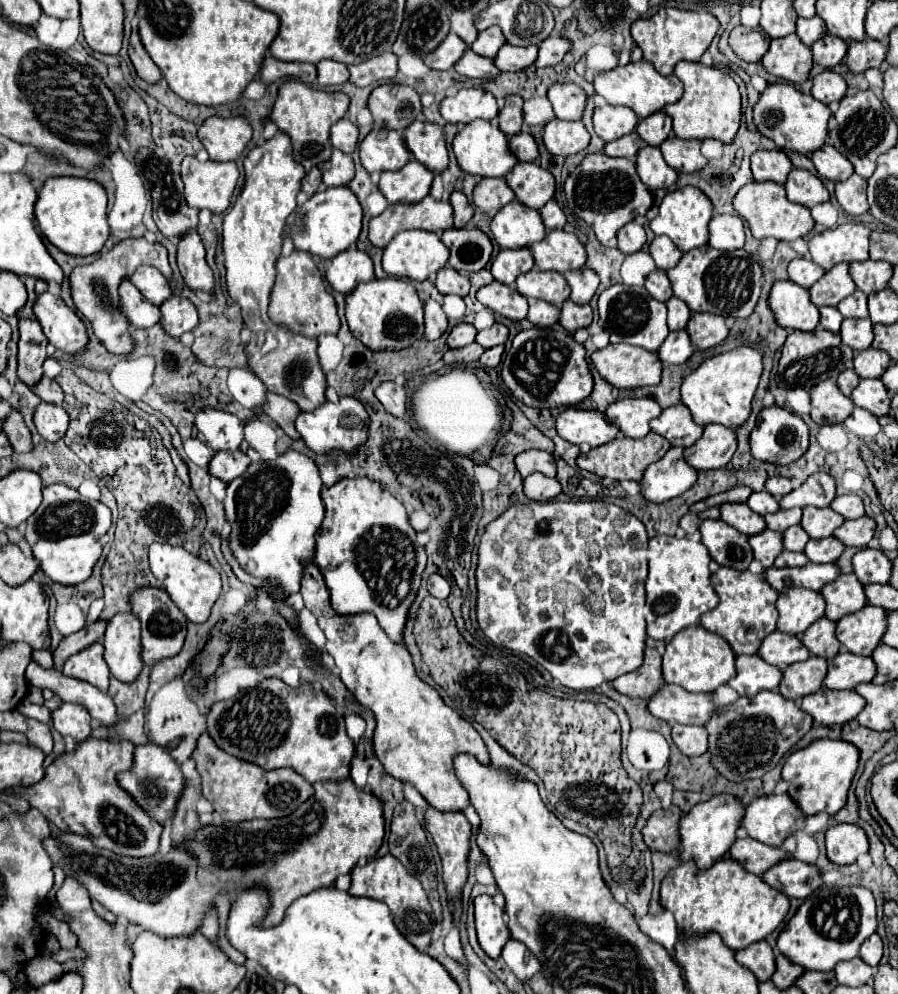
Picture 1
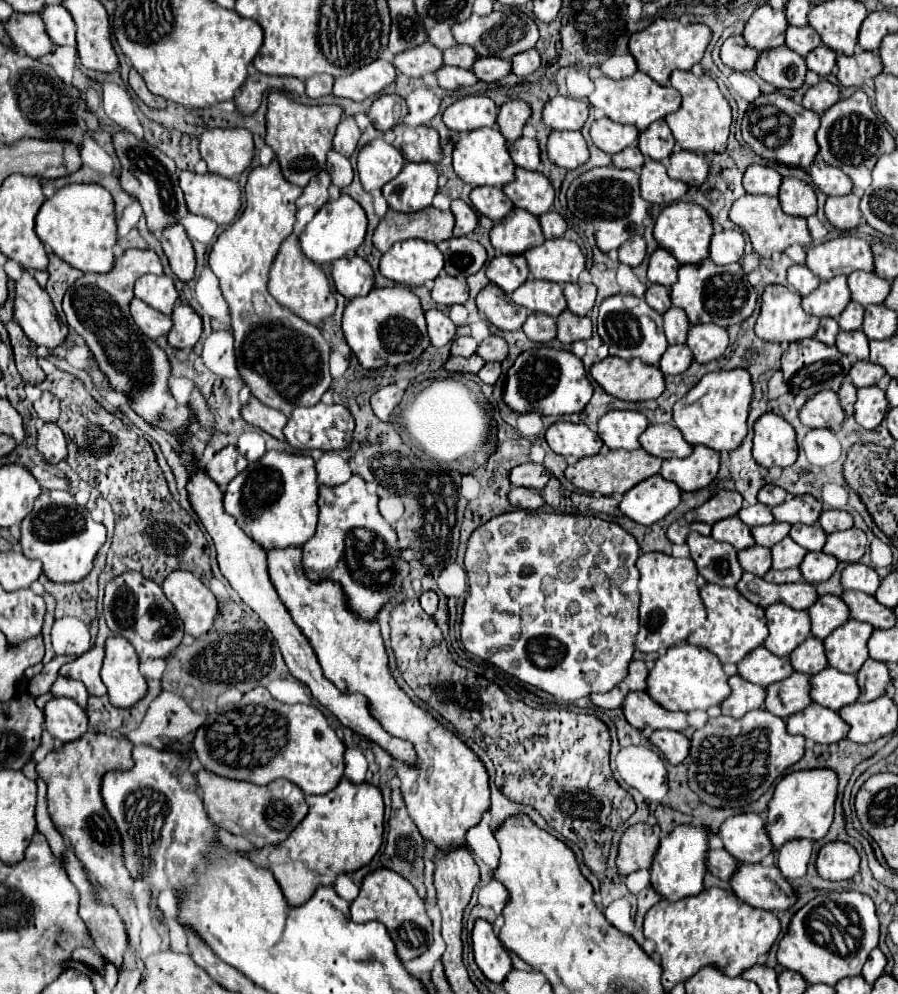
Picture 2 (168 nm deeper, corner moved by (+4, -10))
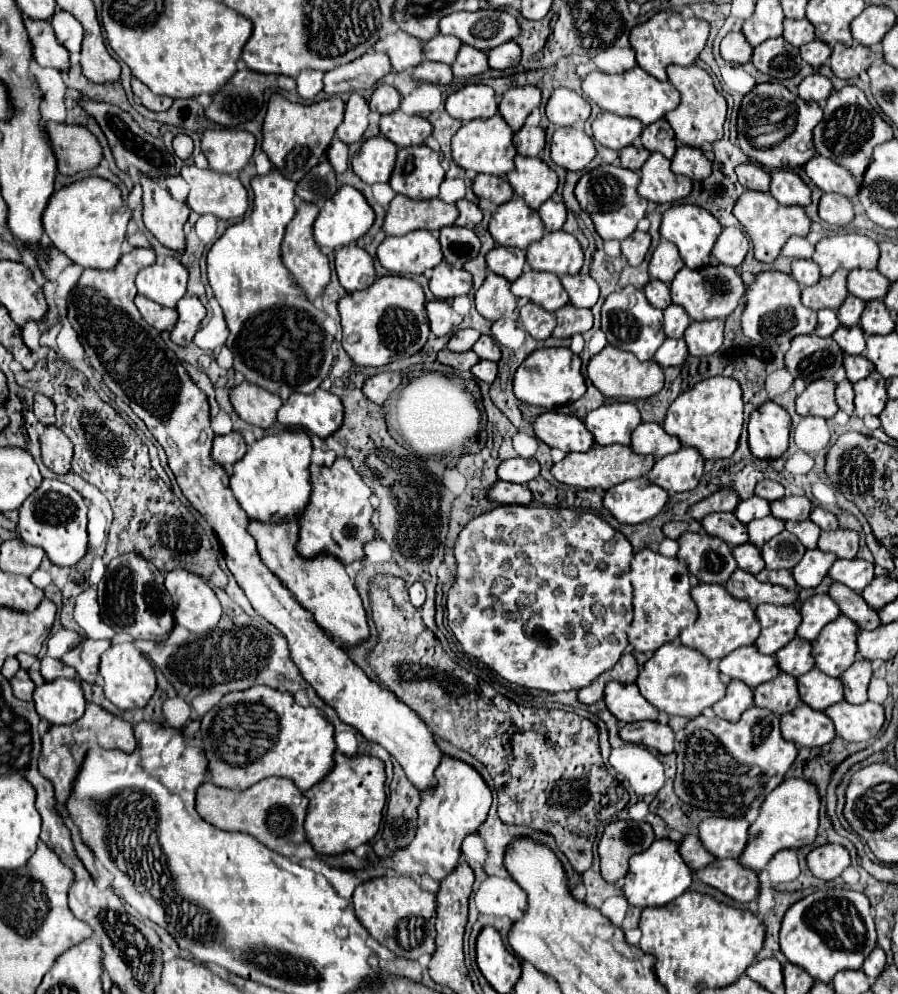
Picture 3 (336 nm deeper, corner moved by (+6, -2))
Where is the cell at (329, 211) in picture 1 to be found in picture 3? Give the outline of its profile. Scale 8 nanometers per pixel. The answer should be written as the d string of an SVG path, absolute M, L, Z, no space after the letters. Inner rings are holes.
M340 186L340 190L324 202L318 218L314 220L314 240L320 248L340 248L364 236L372 222L374 210L368 206L366 198L352 186Z

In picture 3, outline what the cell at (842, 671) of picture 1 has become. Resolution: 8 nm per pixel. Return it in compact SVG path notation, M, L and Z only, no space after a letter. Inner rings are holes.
M812 668L798 678L800 698L814 710L826 710L834 702L844 700L844 684L840 678L832 678L822 670Z

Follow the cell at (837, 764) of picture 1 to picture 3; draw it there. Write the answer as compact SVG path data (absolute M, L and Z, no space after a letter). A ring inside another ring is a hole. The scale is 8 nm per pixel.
M786 778L778 788L766 796L756 822L750 826L750 838L740 862L752 870L764 870L770 858L784 848L802 848L812 844L818 830L820 816L820 794L812 780Z

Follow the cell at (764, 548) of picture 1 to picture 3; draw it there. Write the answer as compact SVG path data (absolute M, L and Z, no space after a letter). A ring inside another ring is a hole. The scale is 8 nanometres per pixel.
M750 542L734 546L732 554L734 554L736 562L738 562L738 568L742 568L742 570L746 570L750 574L758 574L764 568L764 560L762 560L760 548L756 548Z

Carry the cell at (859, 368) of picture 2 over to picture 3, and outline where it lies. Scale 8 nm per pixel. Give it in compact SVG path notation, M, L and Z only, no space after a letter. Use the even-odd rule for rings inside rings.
M844 356L844 368L852 384L874 372L874 366L866 356Z

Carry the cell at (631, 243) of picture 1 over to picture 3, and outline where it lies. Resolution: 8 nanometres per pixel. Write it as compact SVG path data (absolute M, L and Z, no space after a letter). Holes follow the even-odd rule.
M632 232L626 240L622 240L622 256L628 260L630 266L638 266L650 248L650 234L648 232Z

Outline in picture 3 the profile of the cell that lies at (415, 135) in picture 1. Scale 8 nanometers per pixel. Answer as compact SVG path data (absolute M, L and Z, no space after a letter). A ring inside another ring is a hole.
M396 110L380 118L380 134L398 148L420 146L432 134L432 124L422 116L408 116L402 110Z

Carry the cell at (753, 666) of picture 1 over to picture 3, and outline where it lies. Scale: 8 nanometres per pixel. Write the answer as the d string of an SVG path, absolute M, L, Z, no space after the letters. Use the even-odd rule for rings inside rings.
M730 680L726 696L720 702L716 702L712 708L714 708L716 716L720 716L720 718L724 716L726 720L736 722L742 716L742 712L746 708L750 708L752 704L754 704L752 688L746 686L742 680Z

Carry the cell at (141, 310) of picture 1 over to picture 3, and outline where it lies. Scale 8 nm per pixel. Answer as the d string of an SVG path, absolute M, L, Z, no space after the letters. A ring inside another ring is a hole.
M138 294L134 302L136 302L142 318L144 318L152 328L156 328L156 330L160 330L160 332L170 330L170 328L176 324L176 320L178 320L176 310L166 308L166 306L160 306L160 304L152 302L152 300L146 298L146 296L140 296L140 294Z

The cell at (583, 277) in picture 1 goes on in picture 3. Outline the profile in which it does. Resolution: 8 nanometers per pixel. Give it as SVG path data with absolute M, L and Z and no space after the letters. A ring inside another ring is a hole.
M574 274L574 276L562 276L562 286L570 296L570 302L580 306L594 306L598 300L598 284L588 274Z

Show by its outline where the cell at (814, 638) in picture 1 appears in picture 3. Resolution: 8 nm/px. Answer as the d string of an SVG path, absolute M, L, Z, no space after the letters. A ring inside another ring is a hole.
M794 638L788 646L784 646L776 654L776 658L778 658L780 670L788 672L796 678L816 666L814 658L812 658L812 642L808 642L804 638Z

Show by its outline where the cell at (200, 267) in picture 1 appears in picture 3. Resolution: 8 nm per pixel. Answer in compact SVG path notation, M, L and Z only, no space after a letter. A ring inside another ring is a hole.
M140 176L140 184L144 190L142 204L146 228L166 248L184 252L186 248L184 224L188 220L190 208L182 202L176 202L164 186L160 186L158 182L150 182L150 178L146 176Z

